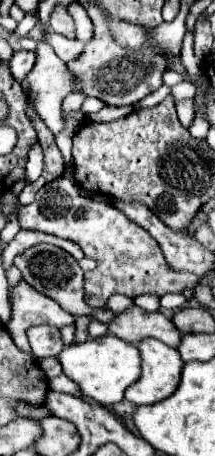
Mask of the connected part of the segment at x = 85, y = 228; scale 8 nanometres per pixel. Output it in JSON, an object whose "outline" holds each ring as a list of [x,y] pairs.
{"outline":[[[58,178],[50,184],[46,184],[44,188],[40,188],[36,192],[36,200],[28,206],[20,206],[18,210],[18,220],[20,226],[24,230],[40,230],[46,234],[54,234],[66,240],[76,242],[86,258],[96,260],[96,268],[92,272],[84,274],[84,292],[86,292],[86,302],[94,308],[102,308],[106,304],[106,300],[112,294],[124,294],[128,298],[136,298],[140,294],[154,294],[154,296],[164,296],[168,292],[182,292],[188,286],[196,286],[198,280],[178,280],[178,274],[166,264],[158,242],[138,224],[134,224],[132,220],[126,218],[126,214],[122,214],[122,210],[118,210],[114,204],[110,202],[96,202],[92,198],[84,198],[80,196],[76,184],[68,178]]]}

